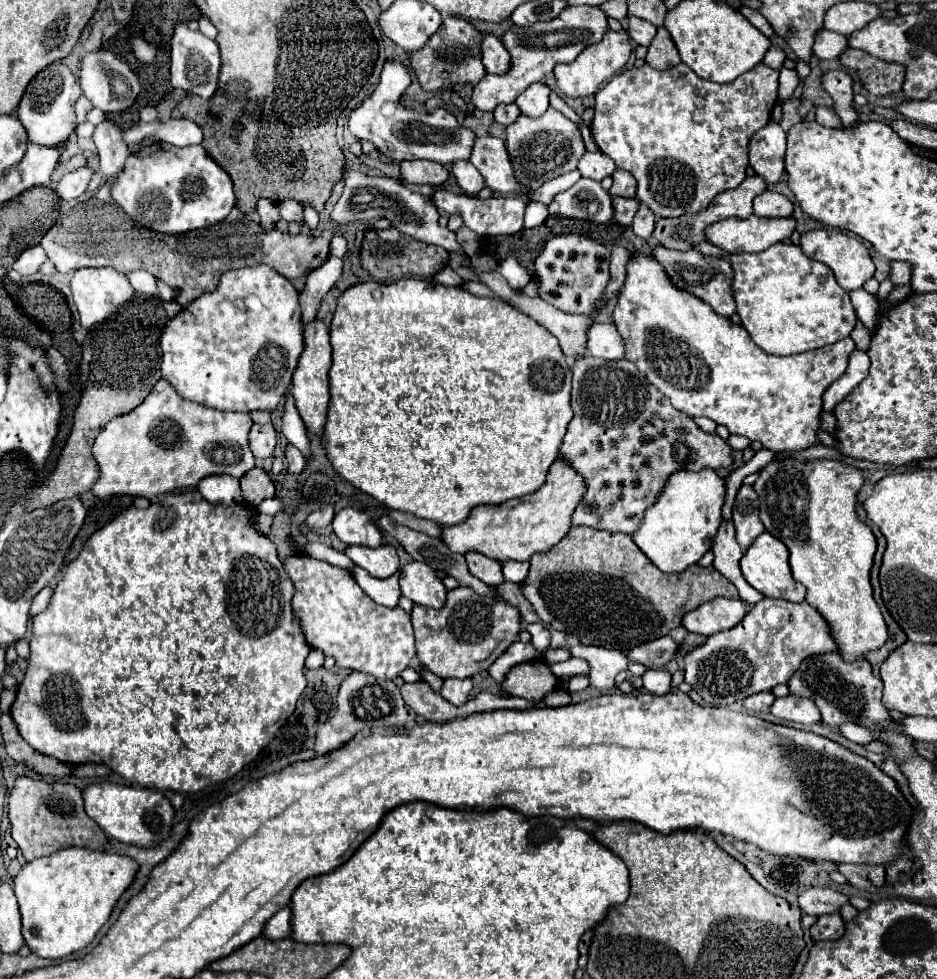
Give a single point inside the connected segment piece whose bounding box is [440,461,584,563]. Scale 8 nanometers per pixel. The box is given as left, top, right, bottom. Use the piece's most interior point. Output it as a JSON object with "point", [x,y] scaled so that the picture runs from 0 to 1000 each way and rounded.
{"point":[549,542]}

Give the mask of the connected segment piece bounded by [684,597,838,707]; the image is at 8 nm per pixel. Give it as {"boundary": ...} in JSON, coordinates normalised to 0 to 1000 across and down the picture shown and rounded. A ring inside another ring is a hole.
{"boundary":[[[813,612],[807,616],[785,638],[785,642],[779,642],[775,647],[764,647],[756,651],[751,659],[745,663],[732,667],[730,671],[730,687],[732,687],[732,698],[749,710],[749,714],[756,720],[762,722],[775,722],[788,716],[794,716],[798,710],[811,708],[811,706],[824,706],[832,698],[841,698],[841,694],[847,689],[847,685],[854,681],[858,671],[864,671],[869,667],[886,667],[894,665],[894,659],[886,647],[884,634],[860,614],[856,616],[843,616],[837,612]]]}

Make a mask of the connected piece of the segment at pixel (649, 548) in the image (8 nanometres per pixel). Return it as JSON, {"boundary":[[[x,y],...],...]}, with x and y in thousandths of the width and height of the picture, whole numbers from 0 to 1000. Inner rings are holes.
{"boundary":[[[749,479],[745,483],[719,483],[711,493],[702,514],[689,522],[687,532],[674,551],[704,583],[728,585],[736,577],[743,577],[753,563],[760,561],[764,540],[771,532],[773,514],[775,491],[764,481]]]}

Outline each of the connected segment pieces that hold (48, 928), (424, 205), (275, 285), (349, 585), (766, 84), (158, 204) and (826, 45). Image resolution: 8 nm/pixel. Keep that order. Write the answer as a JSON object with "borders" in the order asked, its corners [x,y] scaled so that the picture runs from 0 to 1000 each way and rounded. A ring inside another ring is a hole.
{"borders":[[[[73,865],[51,875],[36,877],[28,882],[21,892],[15,896],[15,912],[21,922],[23,935],[23,957],[34,973],[53,980],[66,980],[85,971],[98,963],[102,953],[111,943],[115,943],[120,928],[124,926],[126,918],[141,906],[145,900],[147,882],[137,873],[124,871],[109,871],[109,869],[92,869],[85,865]]],[[[371,173],[367,177],[367,187],[369,187],[367,197],[354,216],[354,224],[359,228],[395,226],[395,224],[408,224],[410,222],[416,226],[416,230],[420,234],[425,234],[431,240],[438,240],[440,244],[446,244],[450,248],[470,250],[478,258],[480,256],[493,256],[489,246],[487,246],[487,240],[480,234],[472,234],[467,230],[470,218],[457,201],[438,195],[433,189],[425,187],[423,183],[408,181],[408,179],[391,179],[391,177],[376,175],[376,173]]],[[[286,271],[263,273],[239,279],[228,299],[199,312],[175,336],[173,346],[173,387],[179,389],[192,406],[239,420],[292,420],[305,403],[316,369],[324,356],[318,297],[314,291]]],[[[329,567],[307,569],[303,581],[316,600],[312,618],[320,630],[320,640],[329,659],[354,669],[361,681],[386,685],[403,694],[420,694],[440,677],[444,663],[438,628],[427,620],[414,622],[401,618],[382,600],[374,583],[337,573]]],[[[692,64],[683,70],[674,68],[653,79],[638,95],[634,122],[630,126],[634,144],[660,173],[672,175],[681,185],[679,201],[702,222],[726,222],[745,218],[771,195],[785,193],[796,183],[798,152],[803,136],[822,124],[824,109],[830,103],[830,73],[818,64],[807,66],[781,83],[781,87],[764,87],[745,79],[734,66],[726,64],[713,73],[702,73]]],[[[166,146],[152,150],[147,156],[141,156],[134,162],[132,173],[117,189],[117,197],[120,203],[141,222],[141,226],[145,226],[145,230],[175,240],[196,240],[207,234],[226,232],[239,226],[250,211],[250,195],[243,177],[226,160],[222,160],[216,148],[186,150],[179,146]]],[[[875,30],[871,34],[869,54],[875,60],[892,60],[901,54],[903,48],[905,48],[905,40],[896,34],[890,34],[890,32],[884,32],[884,30]]]]}

